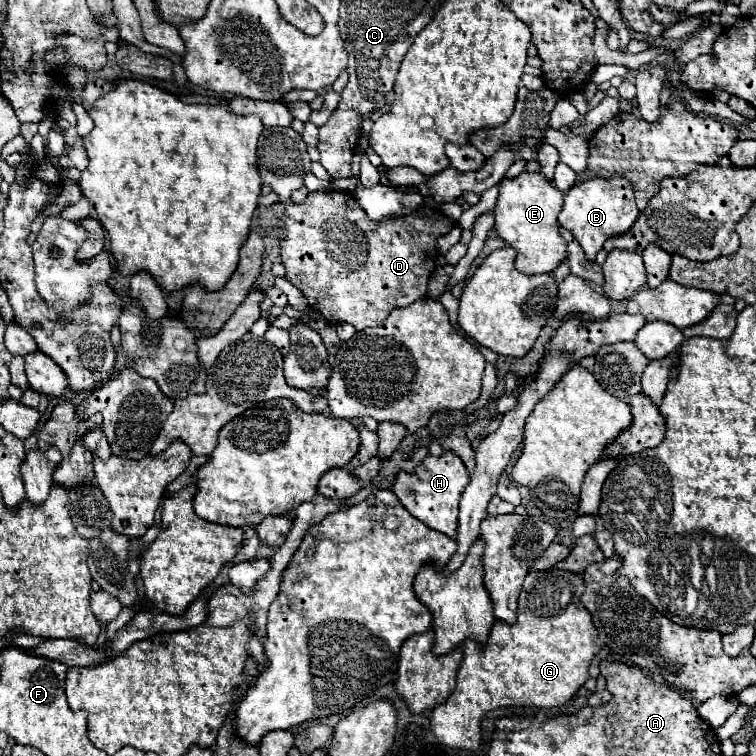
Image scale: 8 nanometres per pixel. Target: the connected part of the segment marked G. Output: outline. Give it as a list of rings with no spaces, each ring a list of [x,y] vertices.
[[[548,569],[530,573],[524,579],[524,587],[520,591],[520,607],[514,625],[504,621],[494,621],[488,641],[482,645],[474,639],[468,639],[462,645],[464,661],[458,669],[456,687],[444,703],[438,703],[430,713],[430,727],[436,739],[448,747],[476,751],[480,747],[480,719],[486,711],[498,707],[537,707],[553,708],[570,701],[574,693],[586,683],[588,665],[596,653],[604,647],[598,639],[594,623],[586,607],[580,603],[580,595],[584,593],[582,577],[562,571],[562,569]]]

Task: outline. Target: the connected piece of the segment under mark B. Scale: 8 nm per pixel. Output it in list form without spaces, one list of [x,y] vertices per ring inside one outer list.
[[[614,175],[612,179],[594,177],[588,181],[574,183],[570,187],[570,191],[564,195],[564,207],[558,215],[558,221],[582,245],[586,259],[594,261],[594,257],[602,249],[604,241],[612,235],[626,233],[628,227],[632,227],[632,223],[636,221],[638,213],[640,211],[634,203],[634,191],[632,191],[630,179],[626,179],[624,175]]]

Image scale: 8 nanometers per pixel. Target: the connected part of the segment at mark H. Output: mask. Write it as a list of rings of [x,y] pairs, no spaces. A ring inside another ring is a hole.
[[[444,451],[440,457],[428,455],[428,459],[424,459],[424,463],[416,469],[416,475],[400,475],[400,479],[396,479],[396,487],[392,487],[392,491],[416,519],[420,519],[424,525],[428,525],[436,531],[442,531],[444,535],[448,535],[452,539],[456,539],[458,503],[460,503],[460,495],[466,489],[468,481],[470,481],[470,475],[468,475],[464,463],[452,451]]]

